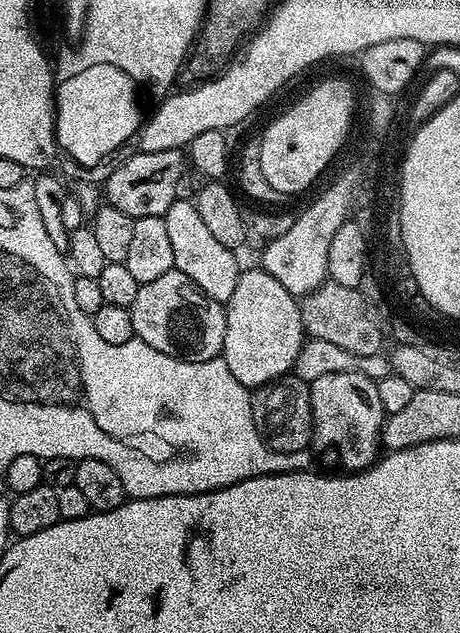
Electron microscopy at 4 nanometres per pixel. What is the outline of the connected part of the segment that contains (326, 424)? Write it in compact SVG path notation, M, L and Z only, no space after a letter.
M360 371L325 373L310 383L311 445L310 450L335 469L340 463L347 473L366 471L381 455L384 414L381 397L377 397L376 380Z

